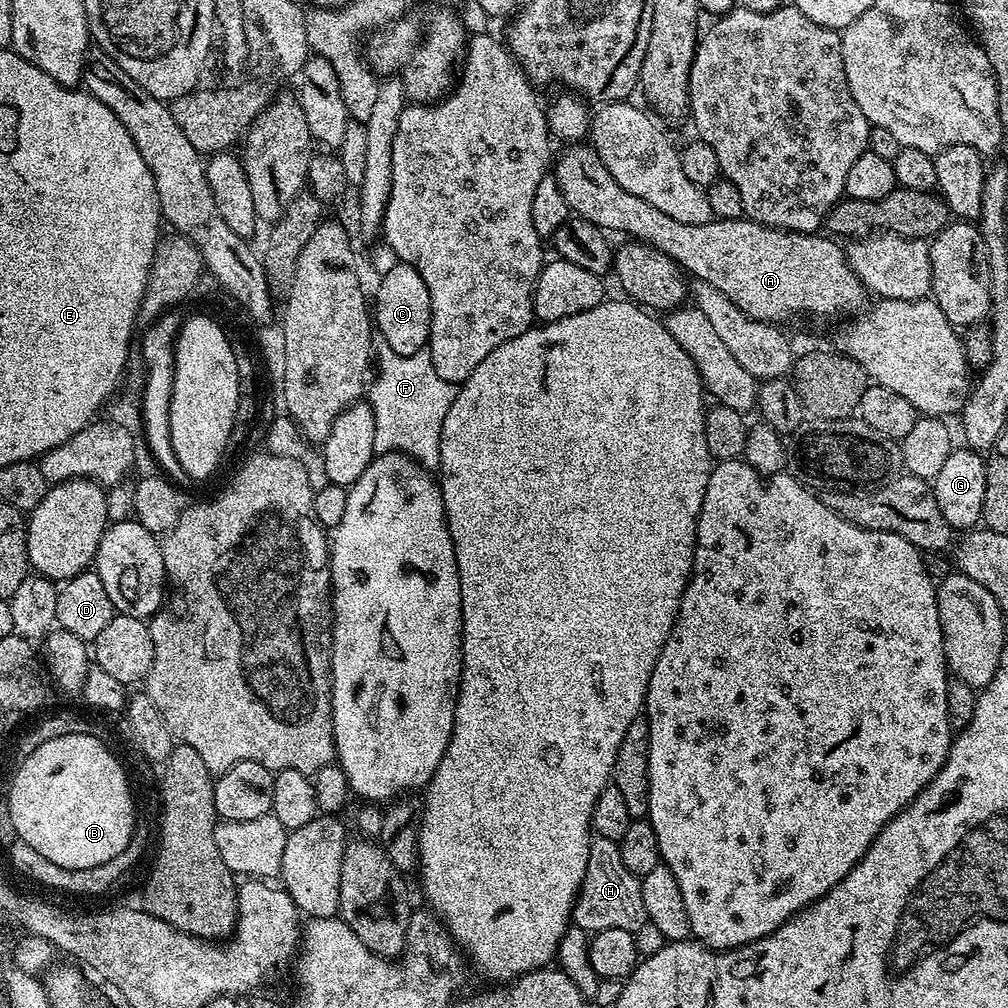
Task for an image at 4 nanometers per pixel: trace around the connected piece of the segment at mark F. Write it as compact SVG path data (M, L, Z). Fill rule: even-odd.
M377 339L374 344L374 379L366 388L366 402L374 414L376 453L401 452L403 456L411 456L422 468L439 469L442 422L446 422L446 413L456 401L457 391L457 385L438 378L427 350L399 356L386 346L384 340Z

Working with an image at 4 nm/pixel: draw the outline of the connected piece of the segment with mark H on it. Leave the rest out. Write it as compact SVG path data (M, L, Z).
M600 837L592 840L586 876L583 878L583 886L573 908L572 918L573 925L588 931L588 934L604 929L626 930L635 934L647 923L648 915L642 901L640 879L626 868L617 841Z

